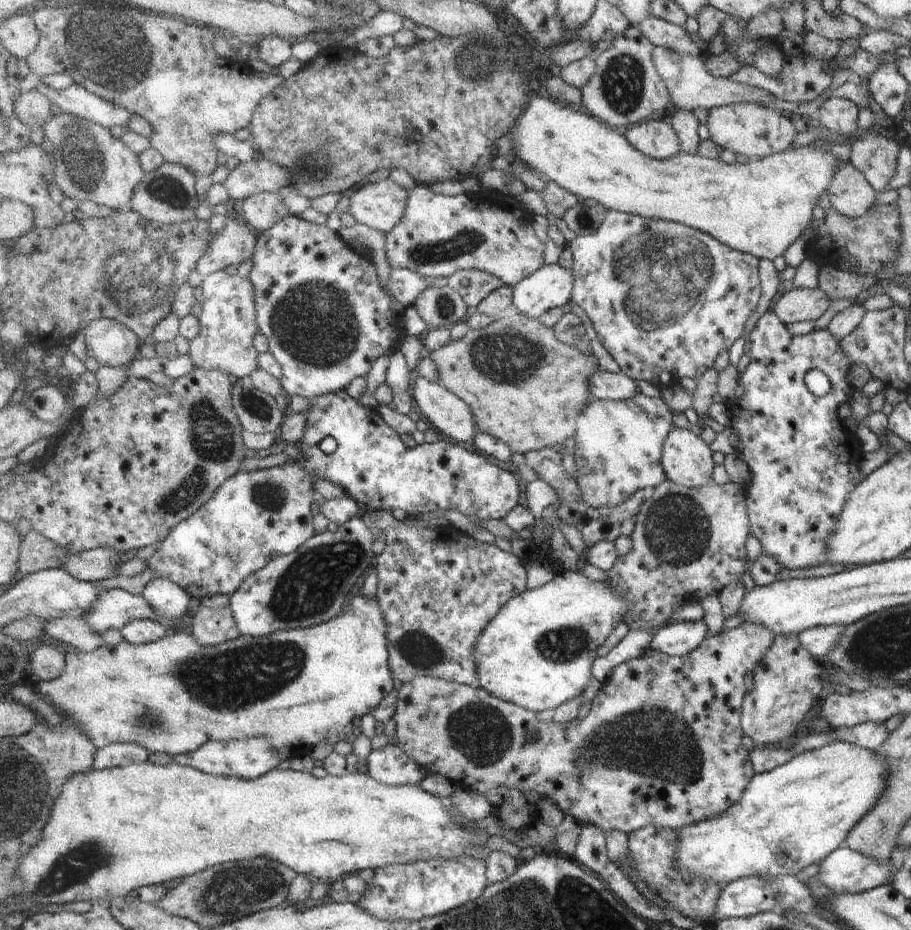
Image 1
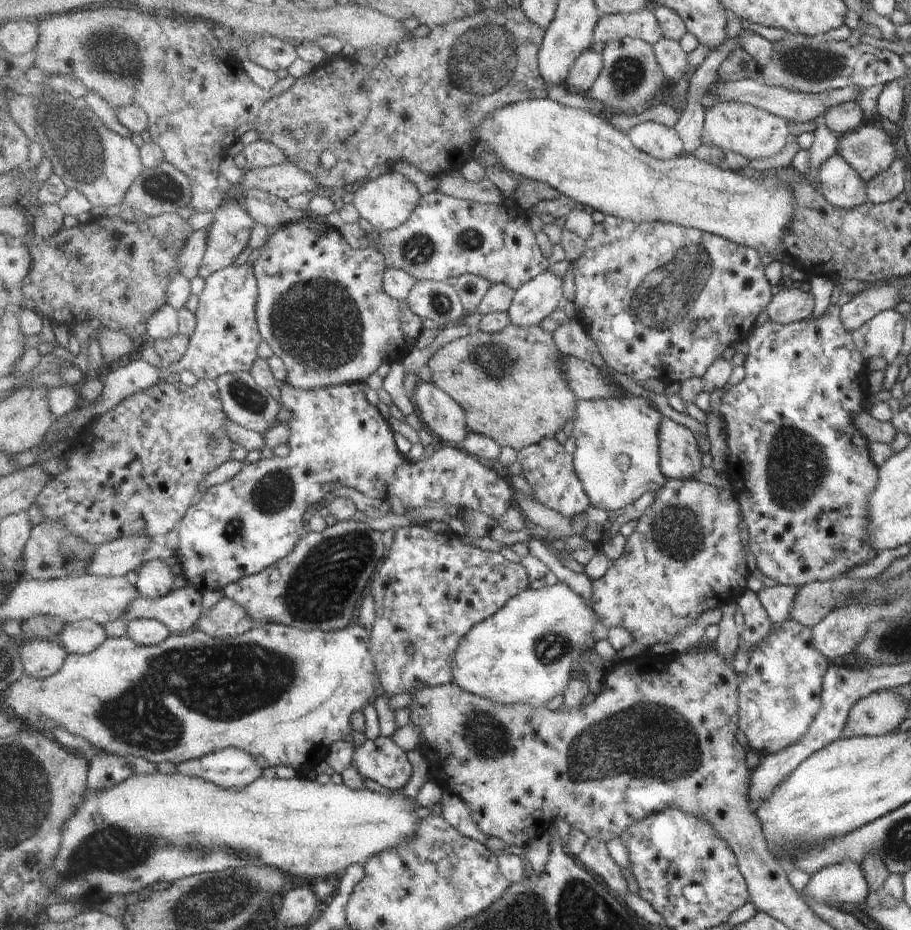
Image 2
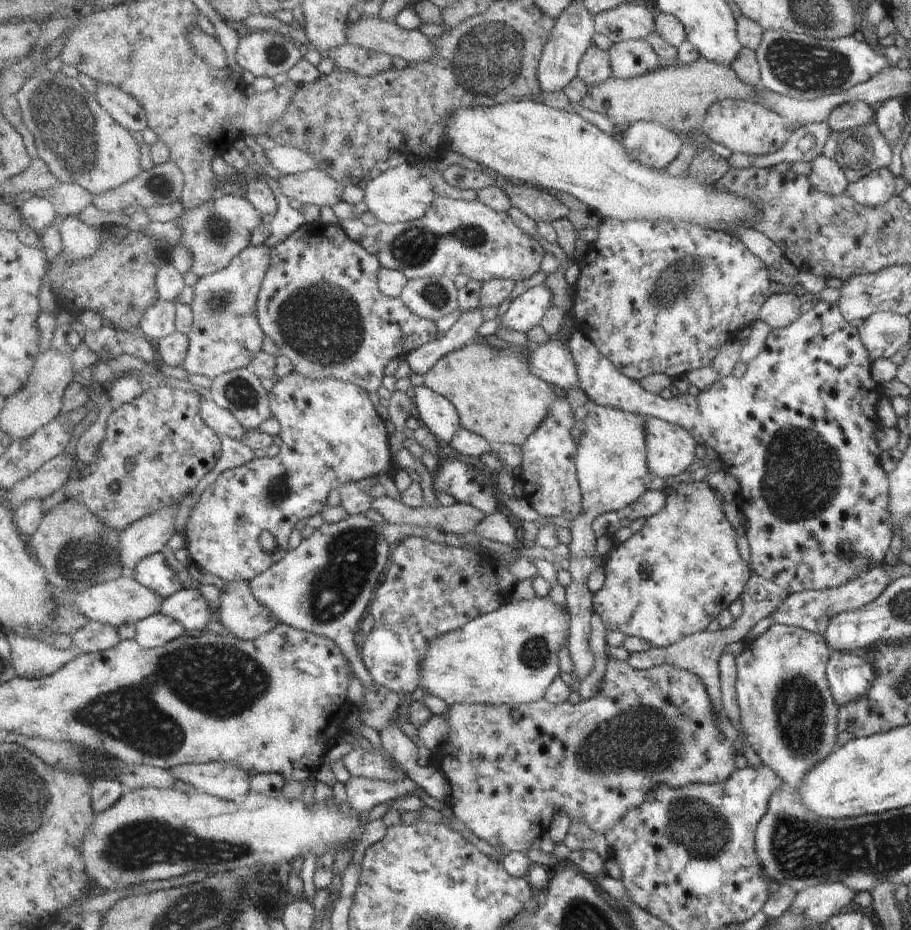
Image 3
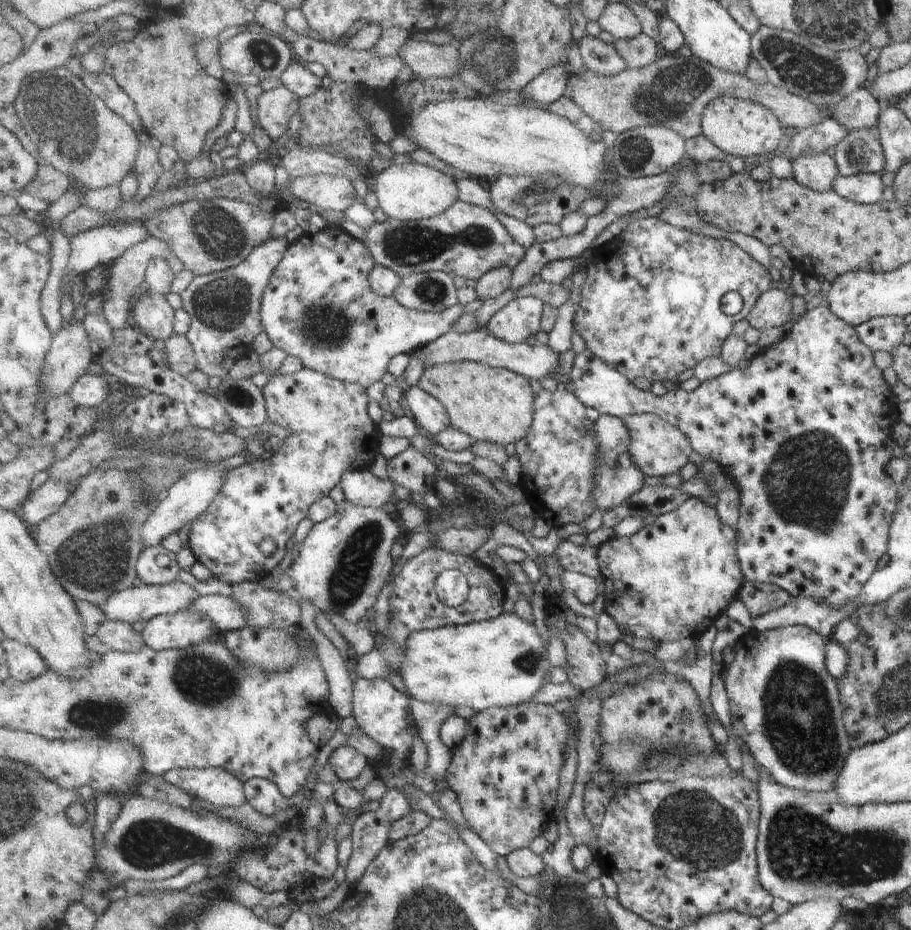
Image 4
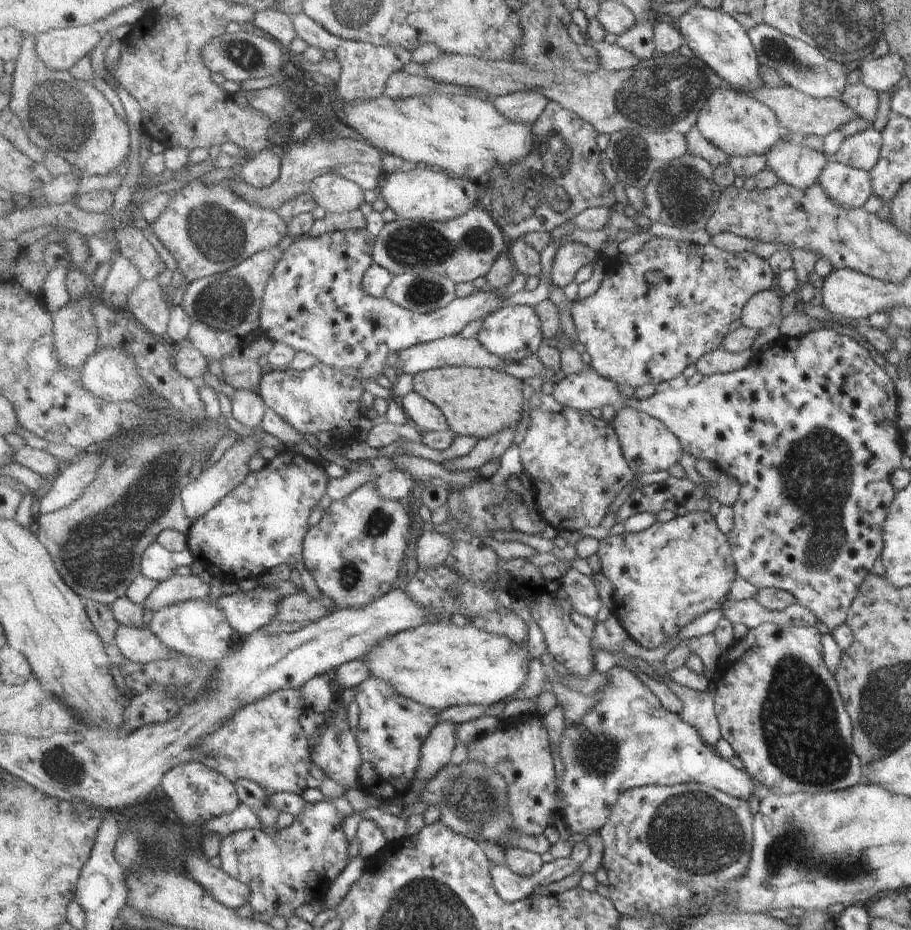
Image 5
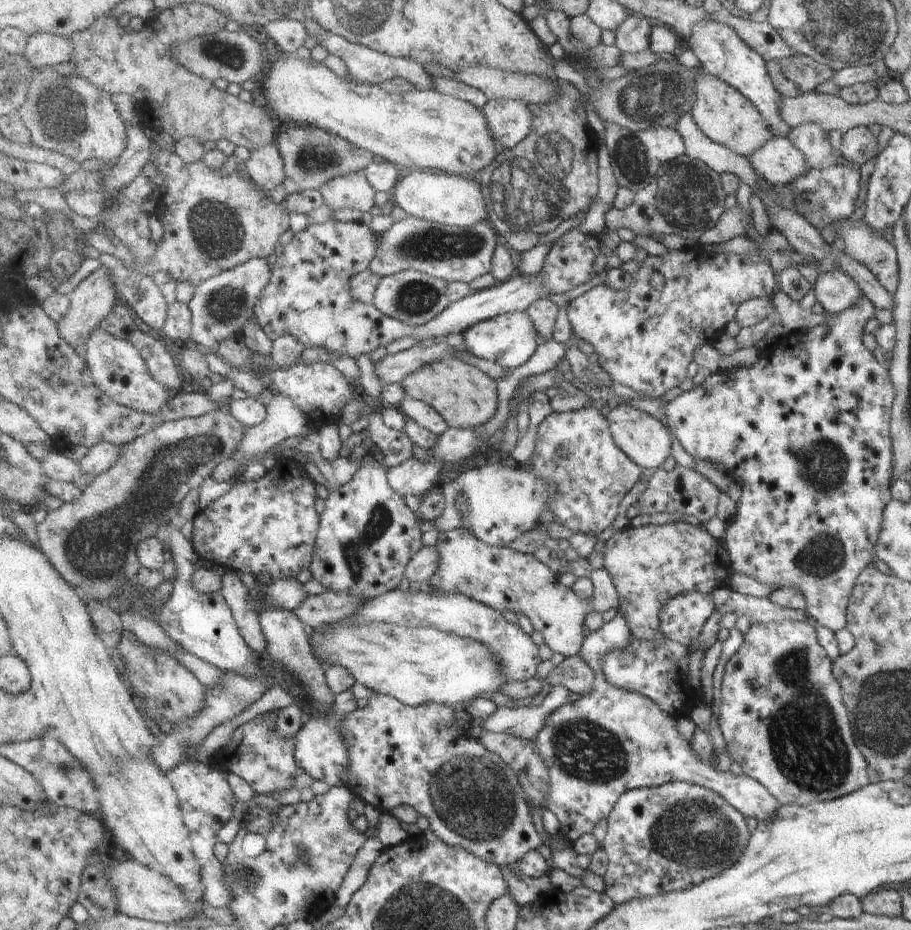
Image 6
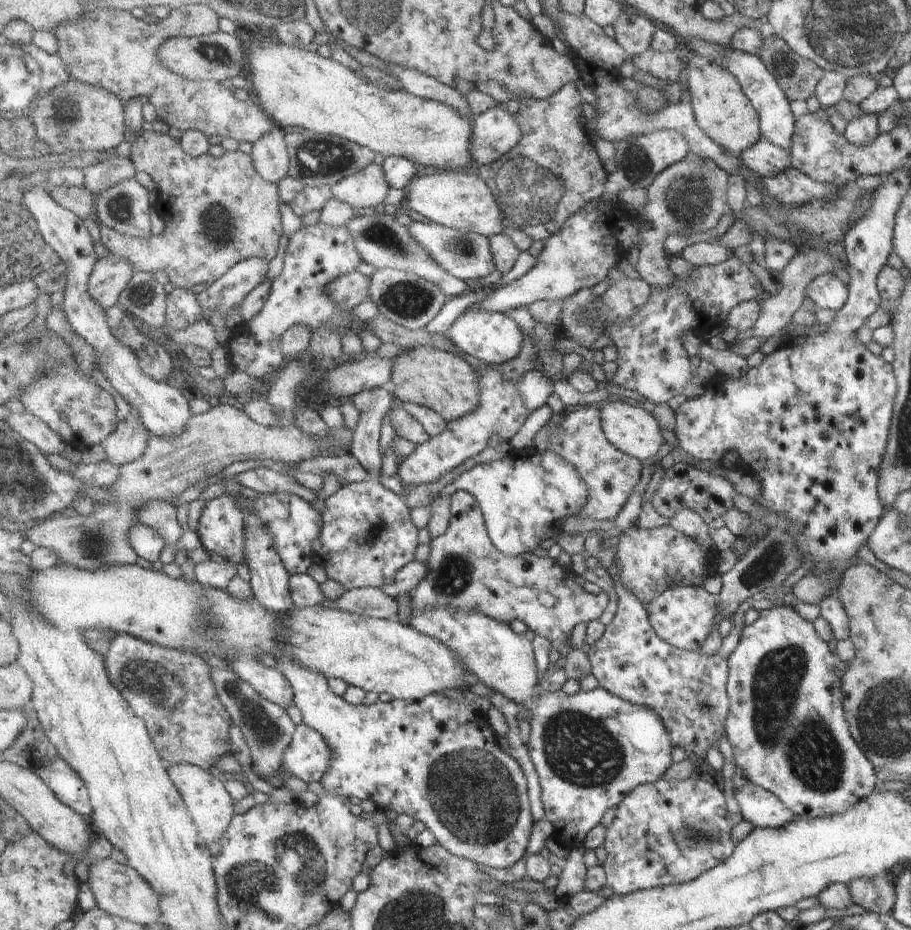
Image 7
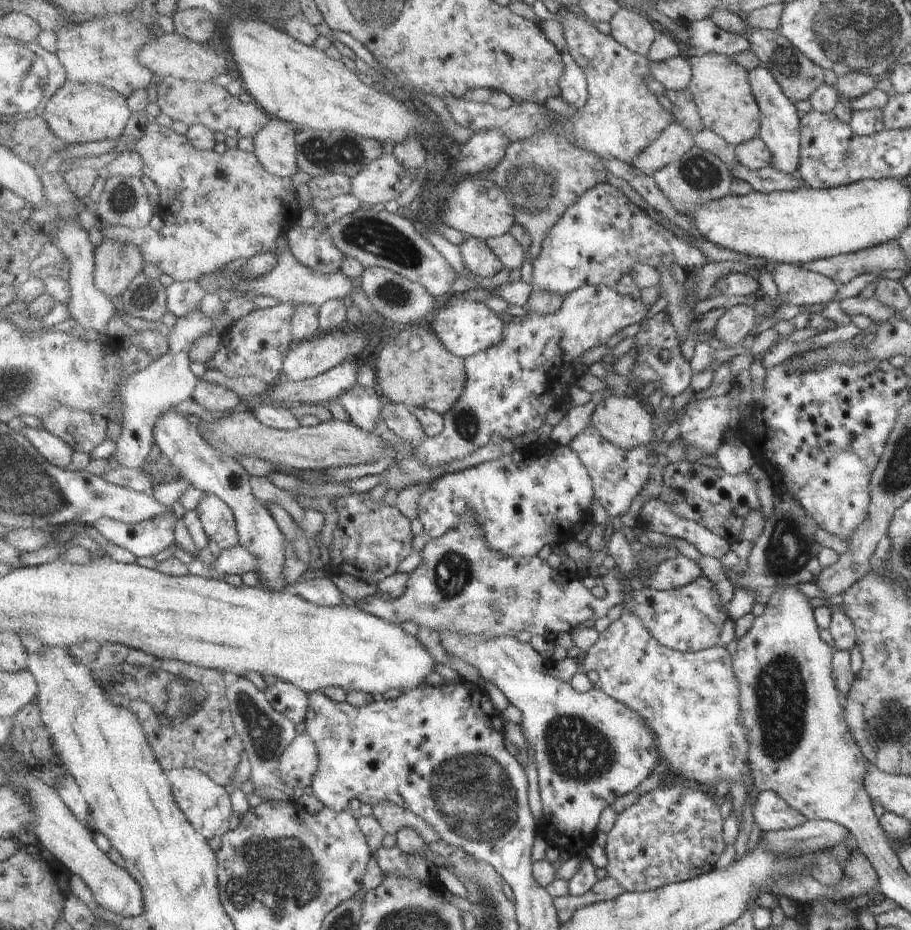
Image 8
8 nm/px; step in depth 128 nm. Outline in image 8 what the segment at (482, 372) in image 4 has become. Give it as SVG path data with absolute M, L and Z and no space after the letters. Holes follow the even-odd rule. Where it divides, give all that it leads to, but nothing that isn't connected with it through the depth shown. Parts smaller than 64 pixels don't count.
M413 324L386 342L378 353L376 367L376 388L386 401L431 409L441 415L453 410L468 385L466 359L447 350L426 324Z

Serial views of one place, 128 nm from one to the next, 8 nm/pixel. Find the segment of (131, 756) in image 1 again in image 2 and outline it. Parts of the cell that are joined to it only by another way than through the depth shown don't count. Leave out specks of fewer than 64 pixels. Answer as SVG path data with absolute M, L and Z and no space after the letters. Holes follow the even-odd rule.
M104 752L90 760L88 788L91 791L106 791L135 774L131 757L121 757Z

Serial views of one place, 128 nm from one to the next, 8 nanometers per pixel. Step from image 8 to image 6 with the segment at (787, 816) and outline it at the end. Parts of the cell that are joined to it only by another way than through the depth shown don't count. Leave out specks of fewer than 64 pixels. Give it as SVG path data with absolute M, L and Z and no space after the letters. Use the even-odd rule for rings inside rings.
M619 613L611 621L605 623L601 630L591 632L586 636L580 655L596 674L596 681L591 692L554 710L547 717L541 732L534 738L536 750L539 751L550 772L549 802L545 809L557 816L560 823L558 835L574 844L584 834L593 832L593 828L601 820L607 820L616 808L617 801L625 793L633 789L658 787L673 781L685 781L716 791L745 818L755 818L757 821L772 819L781 805L764 786L743 774L734 776L729 771L723 774L711 768L709 764L697 760L693 756L691 743L679 734L675 725L676 720L667 711L664 711L653 699L635 691L626 691L616 687L605 678L602 660L606 652L628 647L632 636L628 620Z

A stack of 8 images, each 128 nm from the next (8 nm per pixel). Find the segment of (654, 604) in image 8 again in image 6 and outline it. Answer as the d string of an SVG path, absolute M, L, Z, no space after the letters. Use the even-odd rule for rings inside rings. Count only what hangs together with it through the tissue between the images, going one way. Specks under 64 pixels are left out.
M692 592L670 598L660 614L664 636L686 647L697 642L705 621L714 612L711 594Z

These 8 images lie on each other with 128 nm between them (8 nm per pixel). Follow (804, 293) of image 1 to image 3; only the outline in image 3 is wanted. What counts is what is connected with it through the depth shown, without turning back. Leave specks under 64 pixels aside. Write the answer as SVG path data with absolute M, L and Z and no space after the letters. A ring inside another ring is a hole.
M771 293L759 307L757 318L770 329L787 326L797 320L803 300L792 293Z

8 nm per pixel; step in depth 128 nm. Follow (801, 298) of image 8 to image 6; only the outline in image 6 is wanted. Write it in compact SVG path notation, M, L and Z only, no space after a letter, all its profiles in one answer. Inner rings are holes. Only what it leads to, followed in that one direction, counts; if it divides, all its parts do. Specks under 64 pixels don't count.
M838 268L824 273L819 272L811 288L815 300L821 304L827 314L838 313L856 305L863 295L853 278Z

